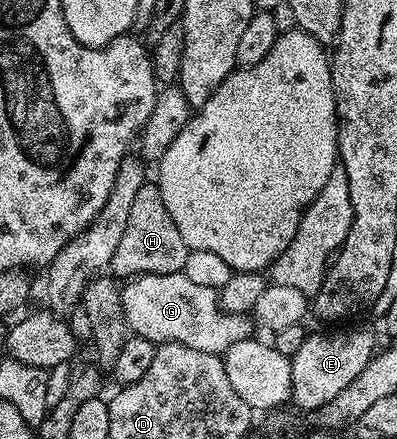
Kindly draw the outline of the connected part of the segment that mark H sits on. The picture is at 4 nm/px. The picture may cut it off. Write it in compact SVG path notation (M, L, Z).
M157 184L142 185L136 195L136 203L132 203L132 211L128 211L128 224L124 227L124 235L120 238L120 244L116 246L116 255L112 255L110 269L113 276L118 279L133 279L149 273L152 275L180 273L186 262L187 252L184 239L180 239L180 231L176 231L176 223L172 223L172 215L168 215L168 207L164 207Z

